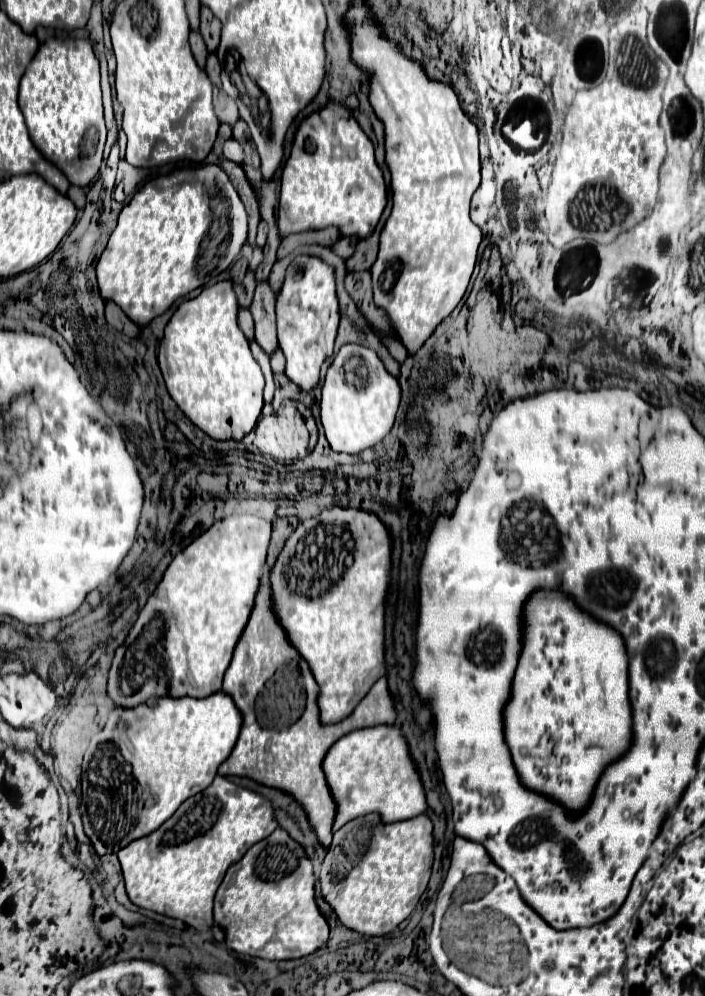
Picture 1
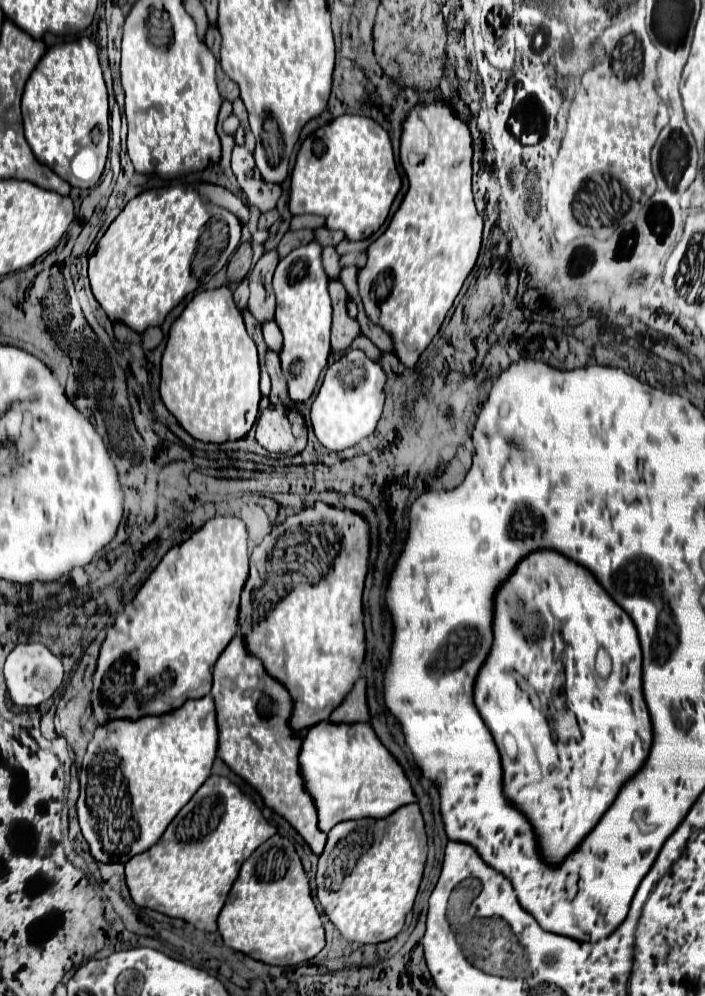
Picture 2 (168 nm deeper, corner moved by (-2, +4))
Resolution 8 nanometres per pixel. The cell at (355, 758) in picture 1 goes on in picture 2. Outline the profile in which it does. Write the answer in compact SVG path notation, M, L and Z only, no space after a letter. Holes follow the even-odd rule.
M324 721L320 727L312 727L302 743L300 767L306 787L316 799L318 827L324 833L340 821L358 817L384 819L396 809L418 801L404 769L382 745L370 723L330 725Z

